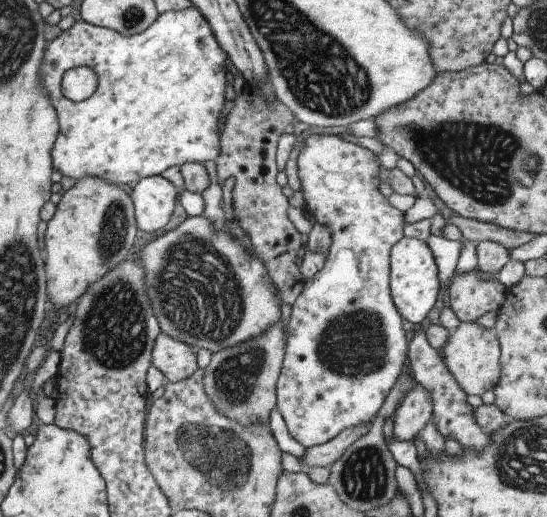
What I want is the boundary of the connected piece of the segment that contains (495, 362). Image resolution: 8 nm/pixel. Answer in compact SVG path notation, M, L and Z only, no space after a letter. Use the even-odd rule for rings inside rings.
M459 322L456 329L449 332L441 351L445 368L466 395L480 397L482 393L492 390L499 380L499 343L494 329L484 328L475 322Z

